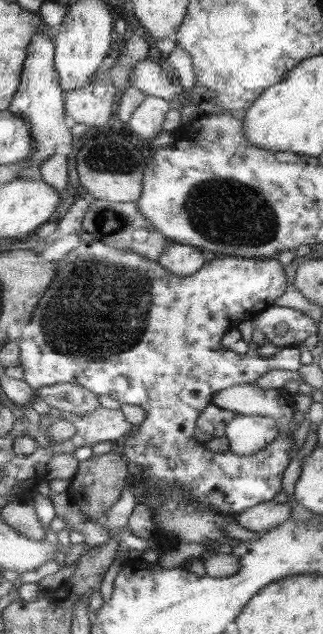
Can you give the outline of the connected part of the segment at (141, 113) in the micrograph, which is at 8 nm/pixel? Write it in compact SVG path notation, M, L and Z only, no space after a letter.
M147 95L143 104L133 113L129 120L130 128L141 138L151 140L164 130L165 119L171 110L169 101Z

